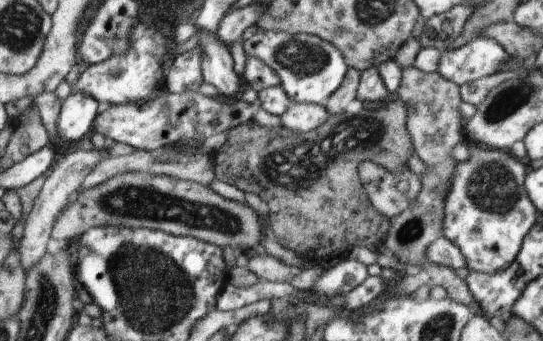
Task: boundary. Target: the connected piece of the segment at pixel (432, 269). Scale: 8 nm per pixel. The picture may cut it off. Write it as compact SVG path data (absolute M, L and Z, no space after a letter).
M412 66L403 70L402 83L397 91L396 97L402 100L407 107L407 117L405 118L407 132L411 137L413 152L422 160L425 165L425 172L421 175L421 190L416 201L399 216L391 220L388 236L385 237L384 246L390 250L394 257L398 258L402 263L416 265L422 267L422 270L416 275L404 275L399 286L393 290L394 294L412 294L422 285L428 285L430 288L436 285L444 287L448 292L451 300L468 306L475 312L475 315L482 315L474 298L470 295L465 280L456 275L453 269L435 264L426 257L428 246L436 239L443 236L443 217L445 208L446 194L450 191L451 183L458 167L459 162L453 157L453 149L461 142L465 141L463 132L463 122L459 109L461 97L459 87L452 82L446 81L438 72L424 73Z

